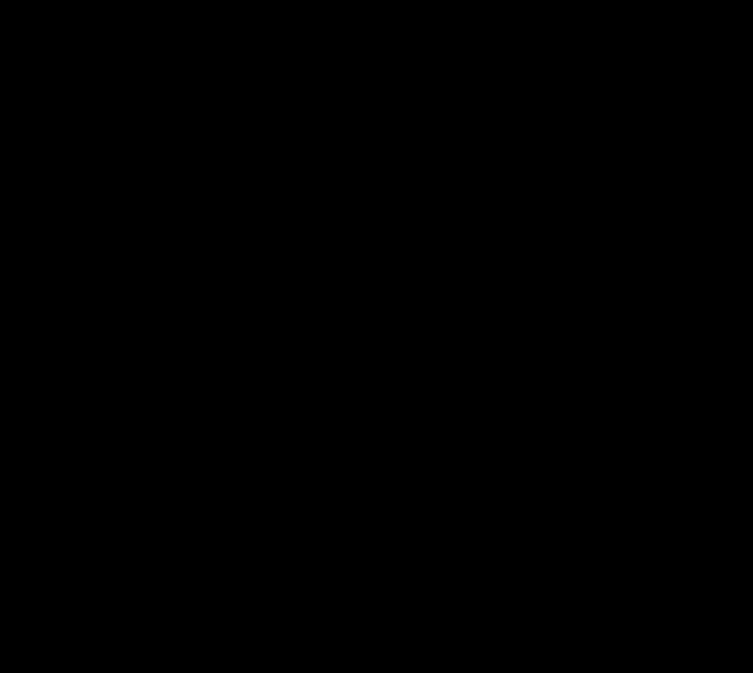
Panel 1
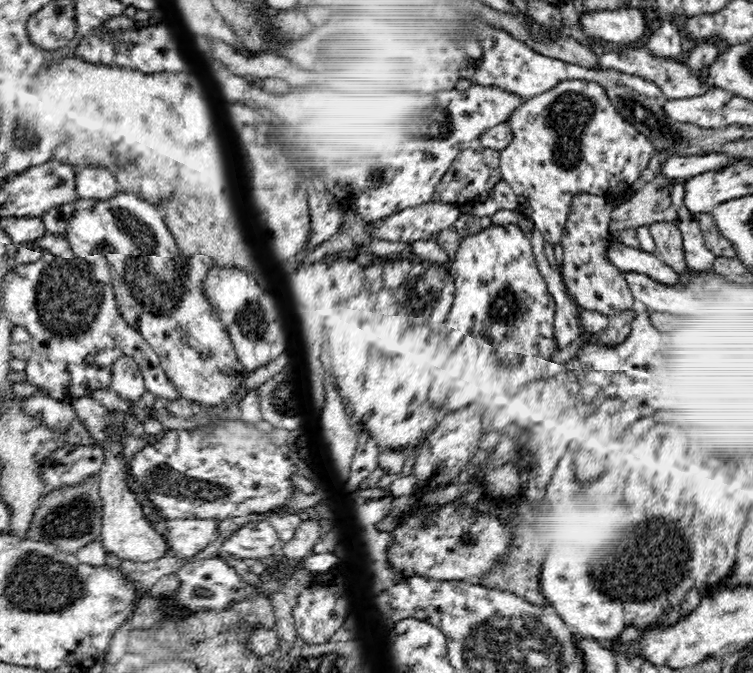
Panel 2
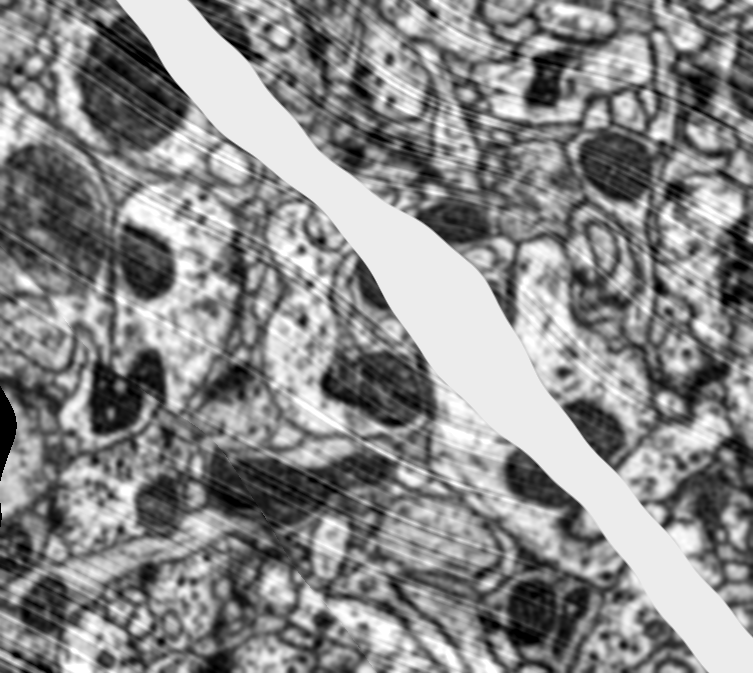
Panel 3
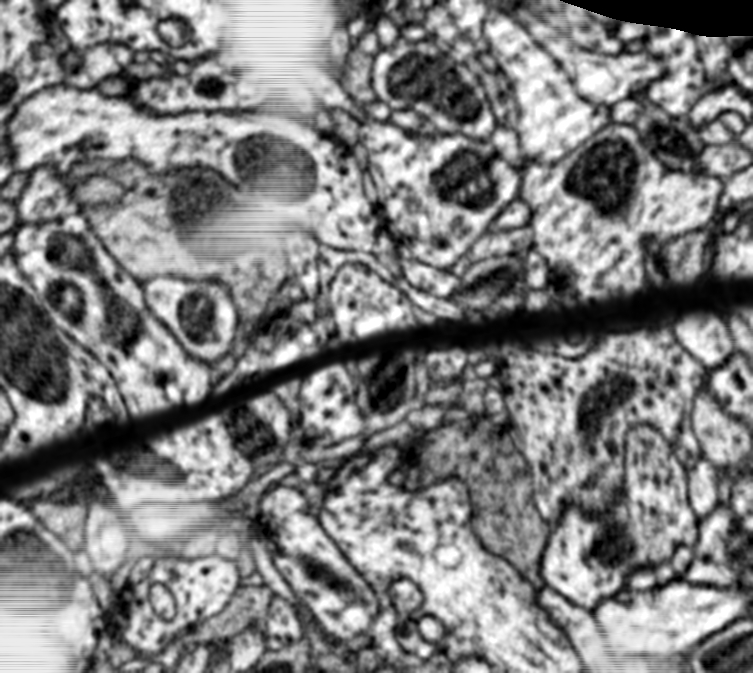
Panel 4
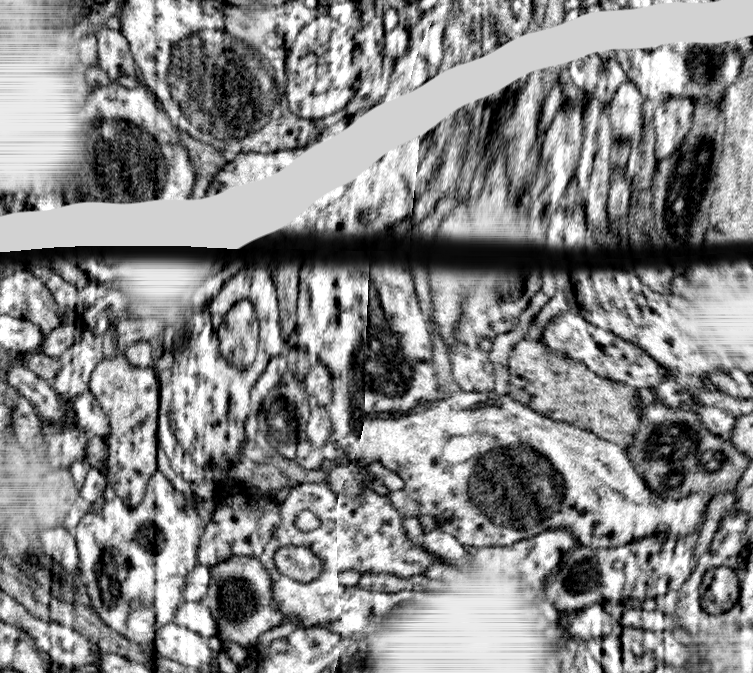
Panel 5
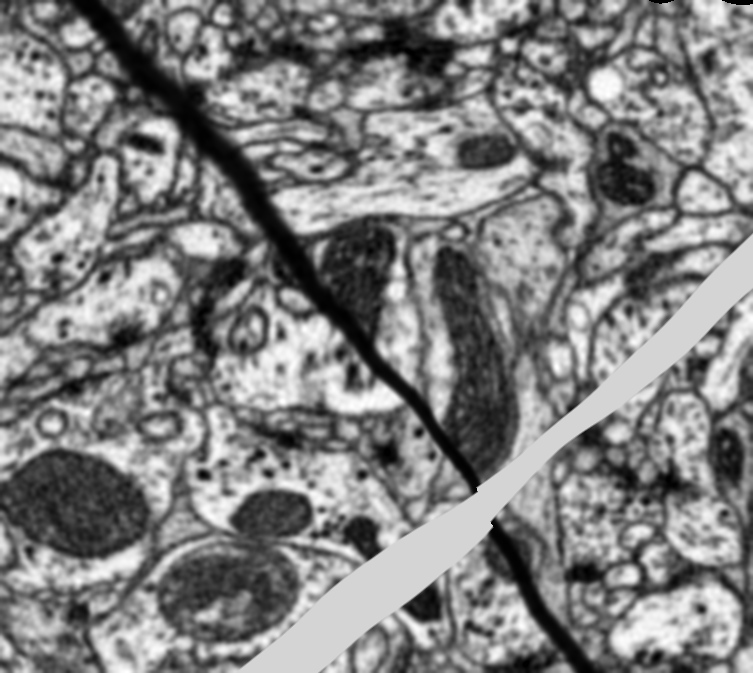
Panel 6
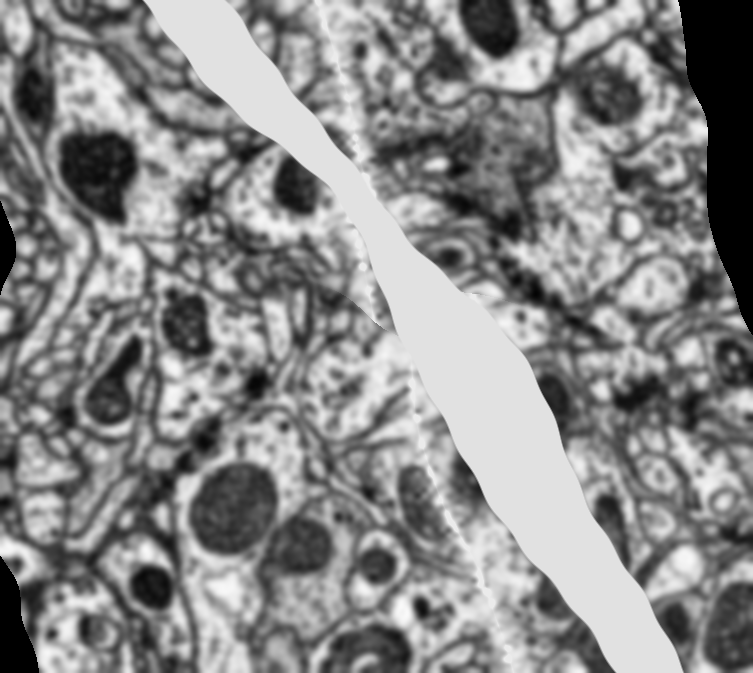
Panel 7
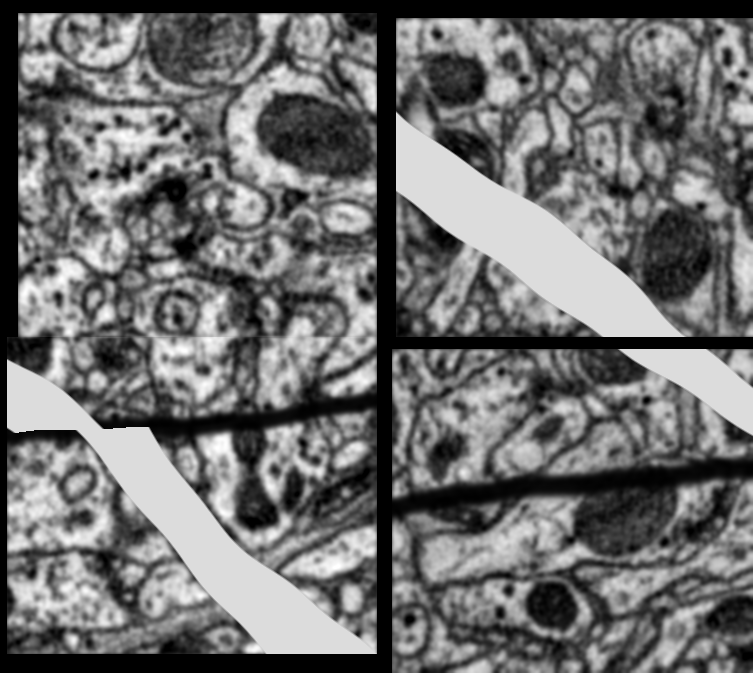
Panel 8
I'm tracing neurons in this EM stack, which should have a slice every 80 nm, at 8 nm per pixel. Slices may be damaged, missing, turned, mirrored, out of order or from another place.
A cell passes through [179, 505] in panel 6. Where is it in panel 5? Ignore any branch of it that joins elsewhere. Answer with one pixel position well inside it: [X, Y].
[206, 161]

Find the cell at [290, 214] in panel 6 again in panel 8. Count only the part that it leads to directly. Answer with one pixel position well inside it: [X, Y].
[638, 495]

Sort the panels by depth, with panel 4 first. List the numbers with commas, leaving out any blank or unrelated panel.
4, 7, 2, 8, 5, 3, 6

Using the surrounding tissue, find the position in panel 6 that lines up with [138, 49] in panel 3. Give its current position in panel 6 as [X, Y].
[38, 498]

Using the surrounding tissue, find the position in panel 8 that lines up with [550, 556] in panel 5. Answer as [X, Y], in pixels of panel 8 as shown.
[584, 582]

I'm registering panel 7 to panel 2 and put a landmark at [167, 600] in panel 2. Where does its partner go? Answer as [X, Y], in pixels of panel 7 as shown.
[735, 523]

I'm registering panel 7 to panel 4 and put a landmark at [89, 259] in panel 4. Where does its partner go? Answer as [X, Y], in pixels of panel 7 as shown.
[337, 651]

